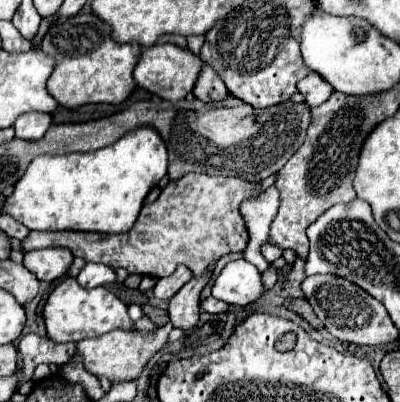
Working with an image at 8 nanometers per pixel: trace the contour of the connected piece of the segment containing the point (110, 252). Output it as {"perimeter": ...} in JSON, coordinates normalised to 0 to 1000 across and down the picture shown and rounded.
{"perimeter":[[[480,428],[425,453],[395,498],[360,512],[340,557],[315,582],[225,582],[225,577],[70,577],[55,627],[90,617],[155,612],[215,652],[255,652],[275,667],[315,667],[325,682],[370,682],[385,692],[425,687],[445,657],[465,657],[485,687],[500,687],[535,647],[570,627],[605,627],[620,607],[620,572],[595,527],[610,493],[640,488],[635,458],[600,443],[520,438]]]}

